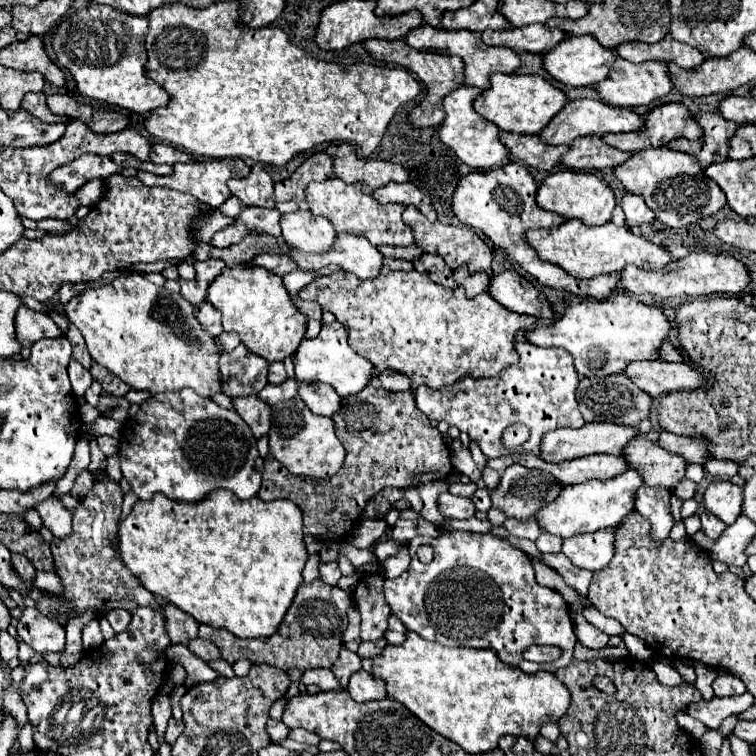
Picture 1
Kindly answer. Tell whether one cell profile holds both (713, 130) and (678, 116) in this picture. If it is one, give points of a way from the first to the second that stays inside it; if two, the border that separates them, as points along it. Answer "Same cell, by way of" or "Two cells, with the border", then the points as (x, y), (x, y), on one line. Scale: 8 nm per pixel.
Two cells, with the border (668, 146), (668, 143), (671, 143), (674, 139), (701, 139), (704, 130), (701, 130), (695, 116)

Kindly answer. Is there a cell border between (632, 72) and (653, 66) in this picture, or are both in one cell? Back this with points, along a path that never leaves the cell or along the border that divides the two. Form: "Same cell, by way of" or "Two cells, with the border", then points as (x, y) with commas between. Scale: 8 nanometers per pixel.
Same cell, by way of (634, 69)

